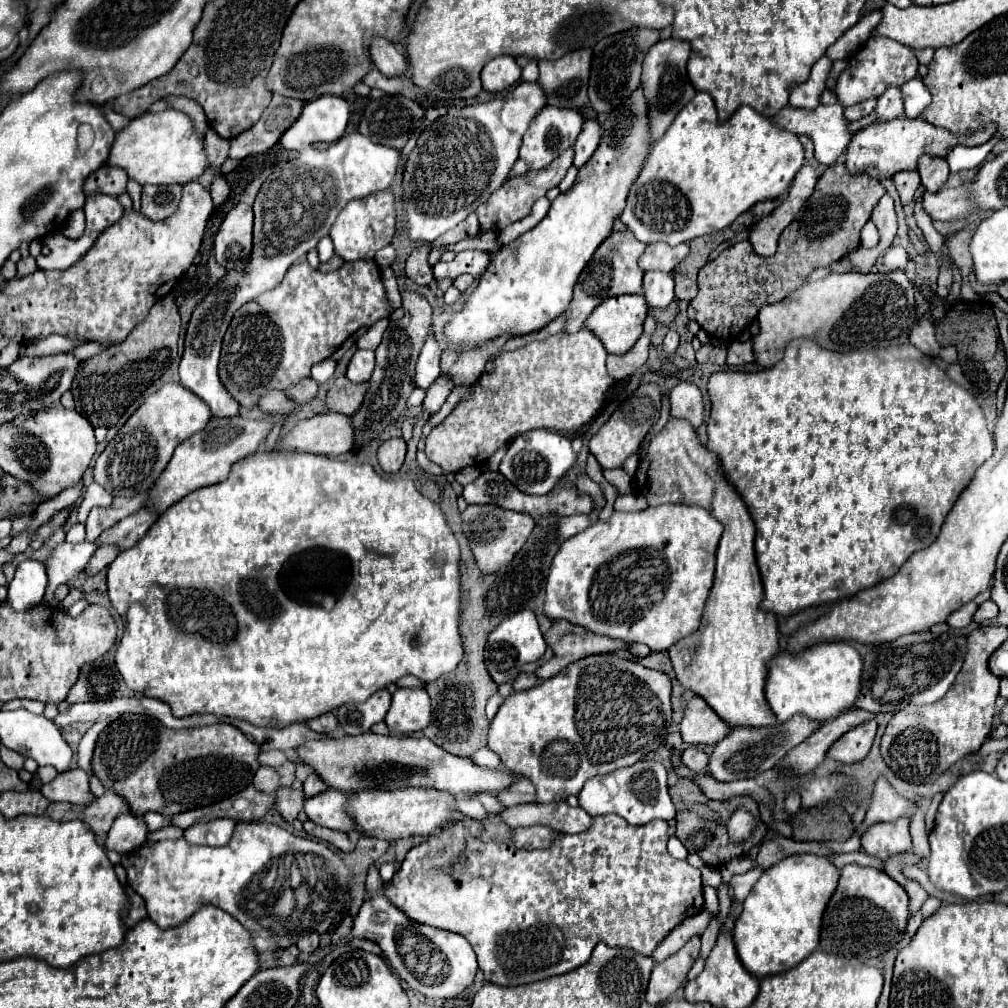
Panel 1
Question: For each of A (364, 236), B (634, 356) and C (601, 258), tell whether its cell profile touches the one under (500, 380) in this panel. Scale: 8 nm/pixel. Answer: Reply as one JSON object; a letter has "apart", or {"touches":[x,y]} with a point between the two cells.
{"A":"apart","B":{"touches":[607,369]},"C":{"touches":[573,332]}}

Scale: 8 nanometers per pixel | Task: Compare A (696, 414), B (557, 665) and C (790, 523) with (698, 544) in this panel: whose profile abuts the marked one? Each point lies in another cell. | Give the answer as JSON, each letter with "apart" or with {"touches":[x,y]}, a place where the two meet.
{"A":"apart","B":{"touches":[591,630]},"C":"apart"}

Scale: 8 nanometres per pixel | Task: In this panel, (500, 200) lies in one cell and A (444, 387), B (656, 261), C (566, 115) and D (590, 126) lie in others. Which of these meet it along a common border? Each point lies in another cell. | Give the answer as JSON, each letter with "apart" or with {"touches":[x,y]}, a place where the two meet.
{"A":"apart","B":"apart","C":{"touches":[551,161]},"D":{"touches":[573,156]}}

